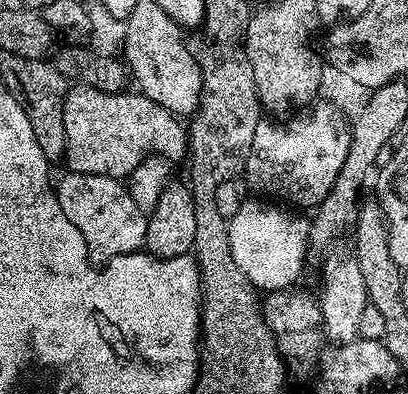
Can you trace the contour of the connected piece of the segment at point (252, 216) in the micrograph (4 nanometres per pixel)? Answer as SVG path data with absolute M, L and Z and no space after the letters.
M244 201L234 217L229 220L233 257L240 261L259 259L261 266L275 267L274 290L286 291L298 284L295 282L298 281L299 274L307 263L307 247L312 246L311 223L303 220L299 215L294 215L294 213L299 214L294 210L284 209L271 201L259 202L263 203Z

